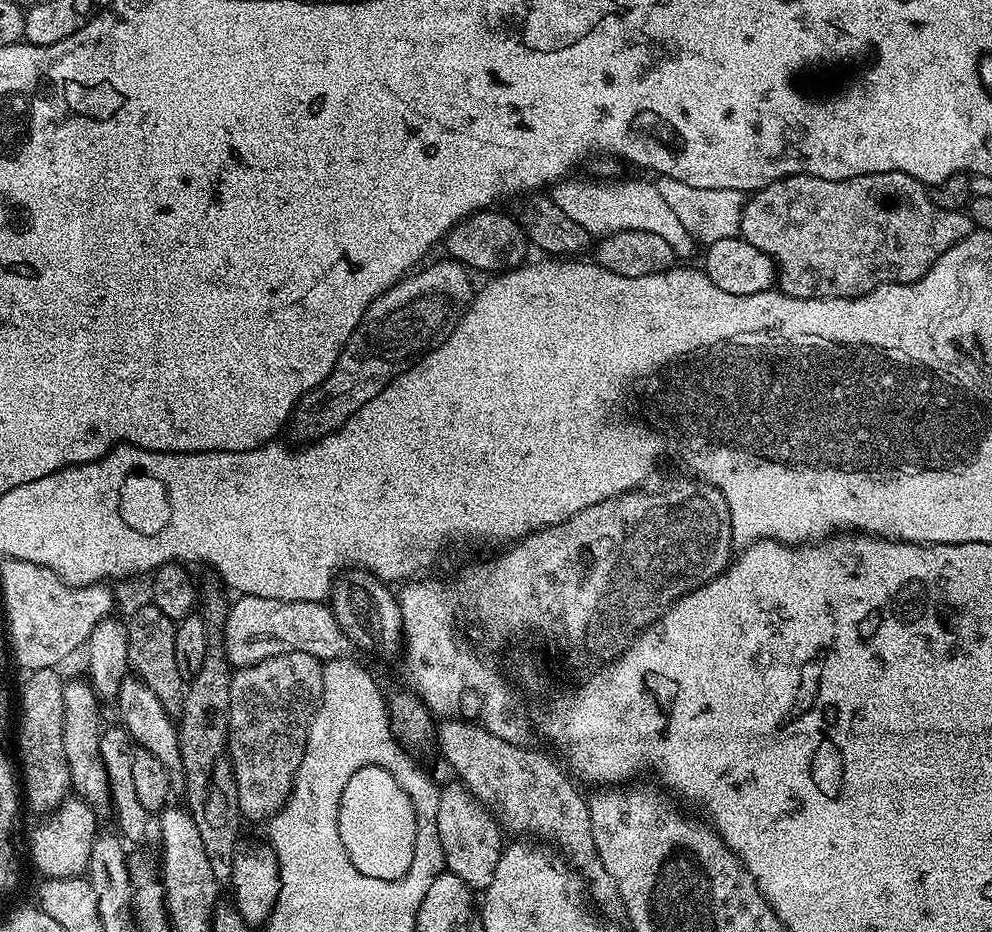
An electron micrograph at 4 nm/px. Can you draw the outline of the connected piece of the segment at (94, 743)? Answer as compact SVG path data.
M69 679L65 683L62 690L62 747L66 750L66 766L70 766L72 775L71 791L95 810L108 808L112 803L112 791L100 749L100 708L102 701L87 679Z

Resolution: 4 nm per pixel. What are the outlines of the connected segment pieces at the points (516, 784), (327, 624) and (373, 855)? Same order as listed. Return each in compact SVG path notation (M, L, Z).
M460 718L441 719L444 721L441 724L439 721L434 732L434 740L437 745L440 743L440 750L448 759L449 766L460 775L457 776L459 783L463 784L489 812L495 814L509 833L510 831L529 832L532 835L529 837L539 838L549 845L557 844L561 848L559 851L563 859L582 877L591 899L597 905L598 903L615 905L618 900L616 884L610 878L610 874L606 874L606 866L602 866L602 858L598 858L588 801L585 793L582 794L575 788L577 785L570 779L569 773L563 767L560 769L544 752L535 752L534 749L528 748L529 746L506 742L479 722L471 724L468 720L456 719Z
M237 595L231 601L228 617L222 629L224 655L233 669L250 667L264 659L294 651L319 657L327 662L349 655L350 641L341 630L331 607L314 600L279 600Z
M363 767L350 776L342 792L339 834L356 870L382 881L398 880L410 868L417 838L413 802L389 771Z

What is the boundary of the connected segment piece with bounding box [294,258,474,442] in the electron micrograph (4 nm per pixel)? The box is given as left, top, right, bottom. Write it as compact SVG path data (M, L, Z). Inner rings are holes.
M443 259L429 268L421 267L405 276L396 287L383 292L368 307L362 322L354 334L350 334L350 342L346 342L334 370L330 370L328 377L317 388L311 388L296 403L294 425L301 441L319 440L321 436L339 430L387 384L397 380L436 345L450 338L468 311L468 305L472 303L474 287L468 277L471 276L469 269L459 260Z

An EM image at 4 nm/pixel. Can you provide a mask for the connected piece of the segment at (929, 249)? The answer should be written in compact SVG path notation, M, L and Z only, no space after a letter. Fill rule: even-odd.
M875 172L869 176L855 176L845 180L827 180L817 176L787 176L781 180L775 180L764 188L759 188L745 199L741 210L739 235L750 246L758 246L766 255L772 257L778 269L778 288L788 296L813 300L814 298L846 298L854 299L855 296L864 296L867 292L873 292L884 284L912 284L920 280L938 262L946 250L950 250L958 242L962 242L974 230L972 217L967 211L942 210L934 206L929 189L920 181L910 178L910 174L901 172Z

